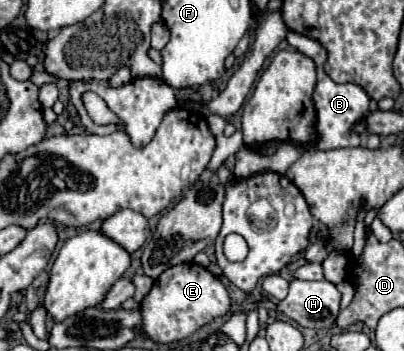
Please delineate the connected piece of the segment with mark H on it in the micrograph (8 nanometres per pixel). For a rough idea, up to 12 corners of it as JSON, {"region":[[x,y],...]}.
{"region":[[293,280],[275,312],[329,330],[341,292],[327,280]]}

